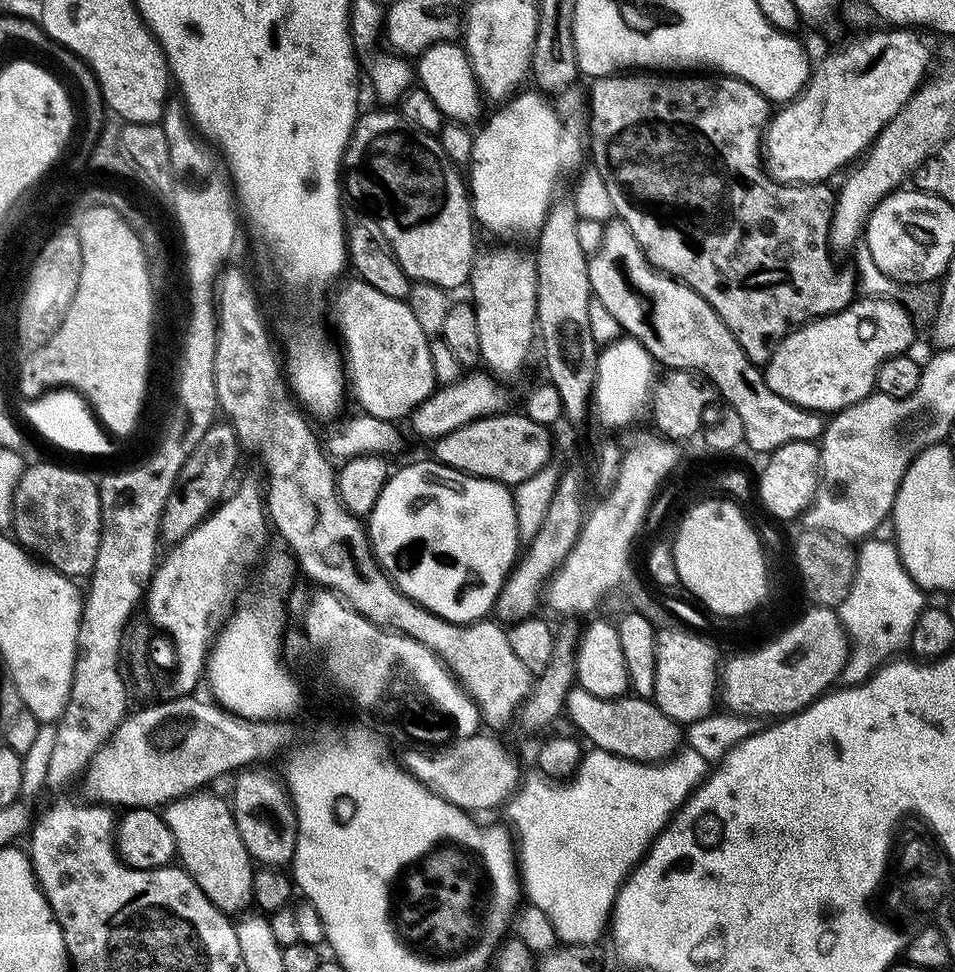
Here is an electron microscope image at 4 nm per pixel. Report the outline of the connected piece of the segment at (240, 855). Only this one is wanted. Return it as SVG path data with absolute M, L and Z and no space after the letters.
M212 790L189 792L186 796L170 801L169 804L163 805L162 815L166 826L170 826L174 834L179 867L183 868L190 878L194 878L198 890L202 890L202 894L206 894L206 898L210 898L210 902L214 902L218 910L229 914L244 914L253 907L252 887L256 873L254 861L246 850L246 845L242 843L242 834L238 834L238 826L232 817L231 803L225 797L223 800L208 791Z

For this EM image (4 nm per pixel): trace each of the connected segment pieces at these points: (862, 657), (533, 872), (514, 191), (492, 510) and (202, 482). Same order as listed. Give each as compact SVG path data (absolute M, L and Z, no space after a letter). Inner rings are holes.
M878 540L874 544L874 556L861 555L857 561L857 568L853 584L845 600L836 607L836 613L843 622L844 630L851 642L849 643L847 665L841 672L841 681L848 686L863 684L872 673L883 663L887 663L903 645L911 641L912 630L925 606L925 593L910 578L901 564L895 545L891 541Z
M684 746L675 754L667 759L661 760L659 763L644 763L642 761L627 761L626 768L587 768L581 766L577 768L576 773L568 779L561 782L556 778L549 778L543 774L535 774L523 781L520 787L512 794L512 799L506 805L508 811L507 823L510 825L511 831L514 833L514 844L518 849L518 875L522 881L522 892L526 897L527 903L539 908L546 914L550 920L550 925L556 931L557 941L565 944L590 944L595 945L596 939L600 935L605 935L606 929L610 924L612 915L612 907L616 901L617 894L624 881L628 879L633 868L640 863L640 859L646 855L650 845L656 841L660 831L664 825L676 815L676 811L688 801L689 796L704 783L709 771L710 764L703 760L702 755L697 750Z
M521 91L503 106L497 107L500 109L488 121L485 119L479 125L480 132L478 128L474 135L472 163L466 172L466 180L470 185L472 215L481 229L484 227L486 231L497 232L500 236L535 237L557 199L556 191L559 190L564 176L570 175L571 172L579 173L582 168L580 163L586 160L585 121L581 117L579 120L576 116L563 116L548 101L551 99L544 92L533 91Z
M435 458L420 460L417 464L408 464L389 475L382 494L378 494L378 502L374 510L366 517L368 540L372 544L372 554L377 564L387 572L399 592L406 594L414 602L421 604L426 610L438 614L455 624L472 624L476 620L485 619L495 609L496 599L504 588L504 581L512 571L518 560L518 553L522 548L522 541L518 534L518 518L516 517L516 498L513 489L506 484L499 484L486 478L478 478L470 474L462 474L453 468L447 468L437 462Z
M217 422L202 434L202 442L194 446L190 458L182 466L176 479L176 488L170 494L160 515L160 534L169 545L177 544L190 530L194 530L205 520L212 509L225 499L229 491L228 483L236 472L242 445L236 436L236 429L227 422ZM225 491L225 492L224 492Z

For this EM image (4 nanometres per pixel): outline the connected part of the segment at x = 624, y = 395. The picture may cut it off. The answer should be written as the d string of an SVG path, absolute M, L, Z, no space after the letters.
M619 338L603 345L599 354L596 385L592 391L595 419L597 416L604 428L624 428L649 411L652 389L658 379L658 365L651 354L631 338Z

